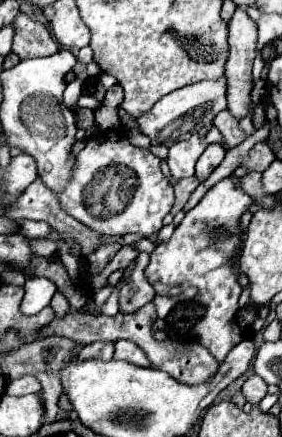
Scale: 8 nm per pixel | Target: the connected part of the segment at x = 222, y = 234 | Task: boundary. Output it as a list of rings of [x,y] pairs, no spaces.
[[[231,177],[219,181],[191,211],[185,213],[183,221],[175,227],[169,243],[155,247],[151,261],[145,267],[145,277],[153,285],[157,295],[177,297],[189,287],[197,289],[193,301],[205,307],[205,313],[191,327],[189,337],[207,347],[217,361],[223,361],[225,355],[243,339],[243,329],[237,323],[239,295],[243,287],[239,285],[239,269],[233,259],[237,257],[245,241],[241,215],[253,203],[255,199],[249,197],[243,187],[235,185]]]

